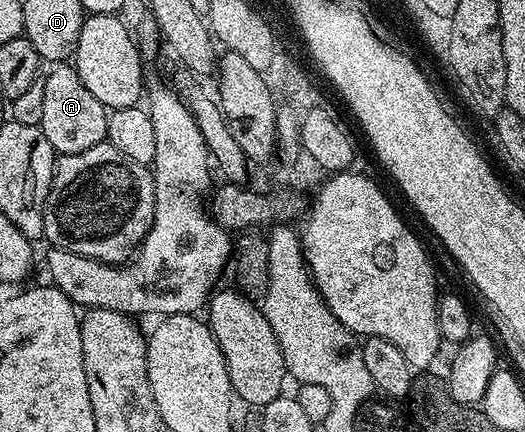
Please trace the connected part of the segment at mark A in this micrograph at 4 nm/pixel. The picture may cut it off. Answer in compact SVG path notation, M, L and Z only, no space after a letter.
M62 62L51 68L54 69L50 73L47 71L42 80L44 118L40 127L44 138L52 142L55 153L63 156L92 150L92 146L106 140L108 110L89 92L88 86L80 82L80 74L69 63Z

